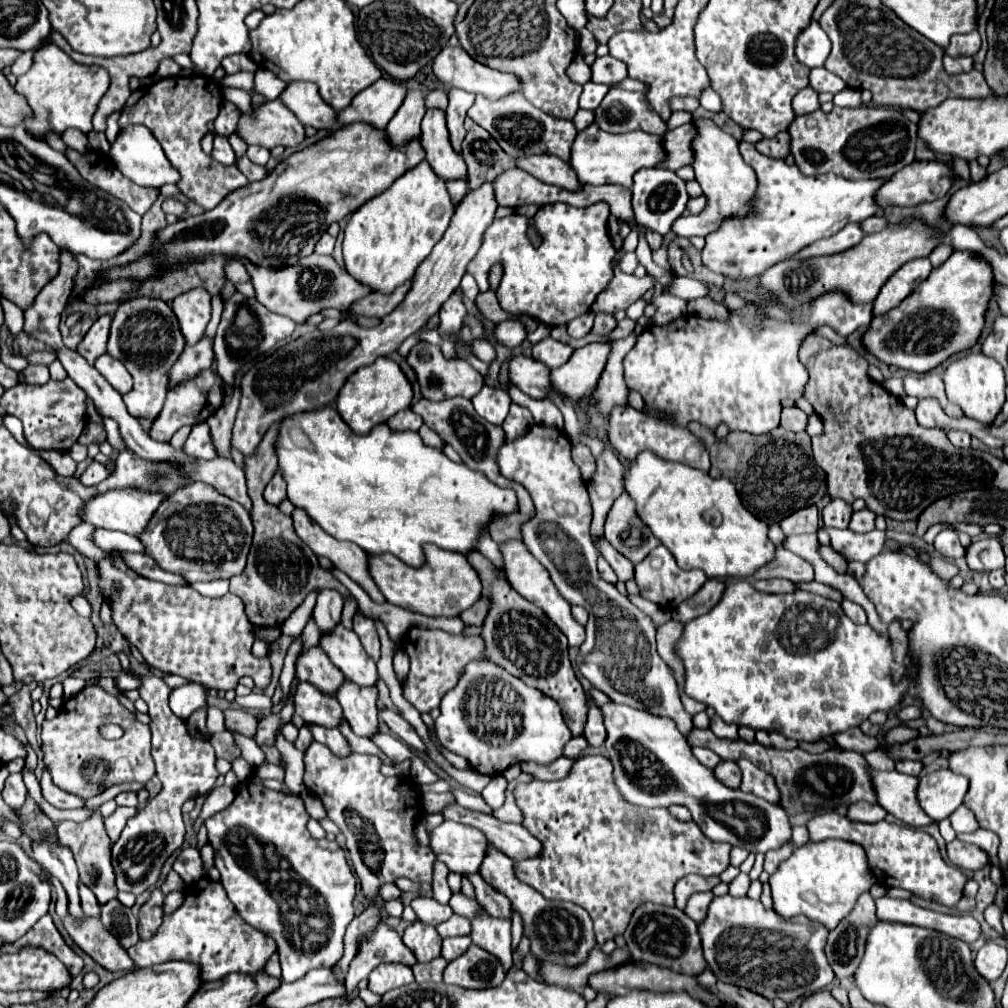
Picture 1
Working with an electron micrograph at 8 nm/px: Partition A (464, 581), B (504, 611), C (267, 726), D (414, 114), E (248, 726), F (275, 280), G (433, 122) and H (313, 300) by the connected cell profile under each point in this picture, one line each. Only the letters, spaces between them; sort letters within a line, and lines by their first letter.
A
B
C
D
E
F H
G

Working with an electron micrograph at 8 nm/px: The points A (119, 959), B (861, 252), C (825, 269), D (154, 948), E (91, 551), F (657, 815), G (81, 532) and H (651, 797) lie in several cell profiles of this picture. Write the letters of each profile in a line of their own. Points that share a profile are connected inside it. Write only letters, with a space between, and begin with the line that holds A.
A
B C
D
E G
F
H

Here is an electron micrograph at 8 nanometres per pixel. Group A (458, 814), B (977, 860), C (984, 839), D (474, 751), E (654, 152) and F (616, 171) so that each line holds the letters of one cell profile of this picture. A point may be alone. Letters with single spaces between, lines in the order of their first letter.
A
B
C
D
E F

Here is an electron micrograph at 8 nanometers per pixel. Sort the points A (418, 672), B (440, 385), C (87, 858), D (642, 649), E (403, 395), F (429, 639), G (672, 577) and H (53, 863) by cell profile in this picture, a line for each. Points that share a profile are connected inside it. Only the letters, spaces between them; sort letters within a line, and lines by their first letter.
A F
B
C
D
E
G
H

